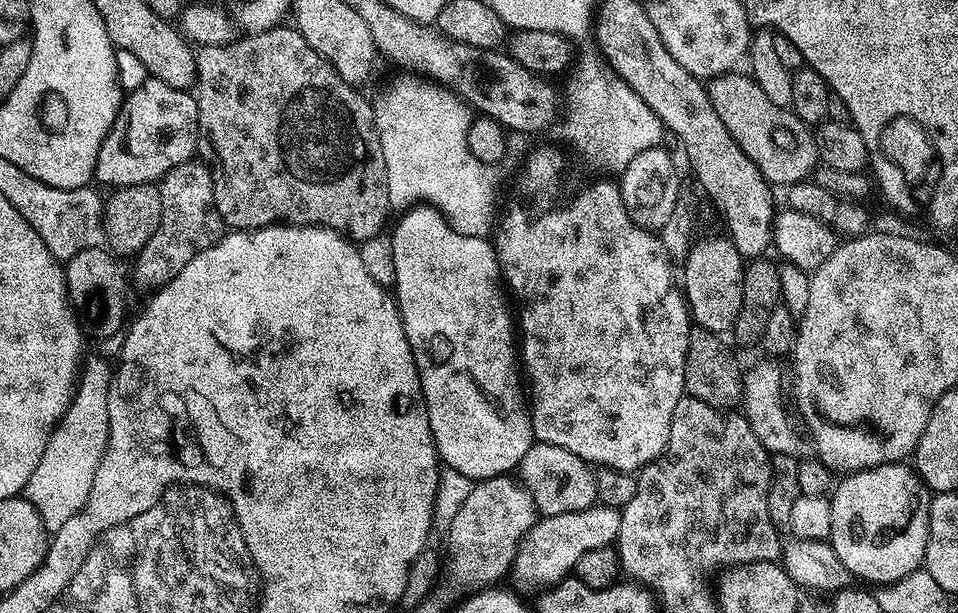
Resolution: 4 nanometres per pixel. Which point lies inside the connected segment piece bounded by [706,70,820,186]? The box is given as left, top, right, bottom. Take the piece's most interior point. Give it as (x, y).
(784, 149)

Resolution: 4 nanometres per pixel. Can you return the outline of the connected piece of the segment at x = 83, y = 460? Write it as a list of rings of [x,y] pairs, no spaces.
[[[92,356],[89,360],[87,357],[83,361],[70,406],[56,423],[56,429],[46,442],[46,450],[42,450],[42,458],[38,466],[34,466],[34,474],[30,474],[30,482],[26,482],[24,487],[23,495],[32,503],[34,510],[38,510],[49,533],[56,533],[63,524],[70,522],[70,518],[86,506],[86,498],[90,498],[90,486],[94,486],[98,462],[102,462],[108,449],[108,399],[113,371],[113,365],[108,365],[100,356]]]

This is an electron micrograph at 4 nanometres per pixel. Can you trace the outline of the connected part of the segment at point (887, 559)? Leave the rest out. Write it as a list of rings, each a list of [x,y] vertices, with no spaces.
[[[904,462],[863,468],[861,472],[845,475],[841,480],[844,481],[835,485],[830,496],[830,543],[846,570],[857,581],[883,586],[896,584],[919,569],[926,550],[930,499],[923,480]]]

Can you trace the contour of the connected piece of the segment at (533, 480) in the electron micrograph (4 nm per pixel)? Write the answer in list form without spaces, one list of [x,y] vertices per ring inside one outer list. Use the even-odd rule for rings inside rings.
[[[533,442],[530,450],[526,450],[526,458],[518,466],[518,476],[527,485],[537,509],[544,516],[570,514],[586,510],[597,503],[593,465],[578,458],[578,454],[570,454],[570,450],[562,450],[562,446]]]

